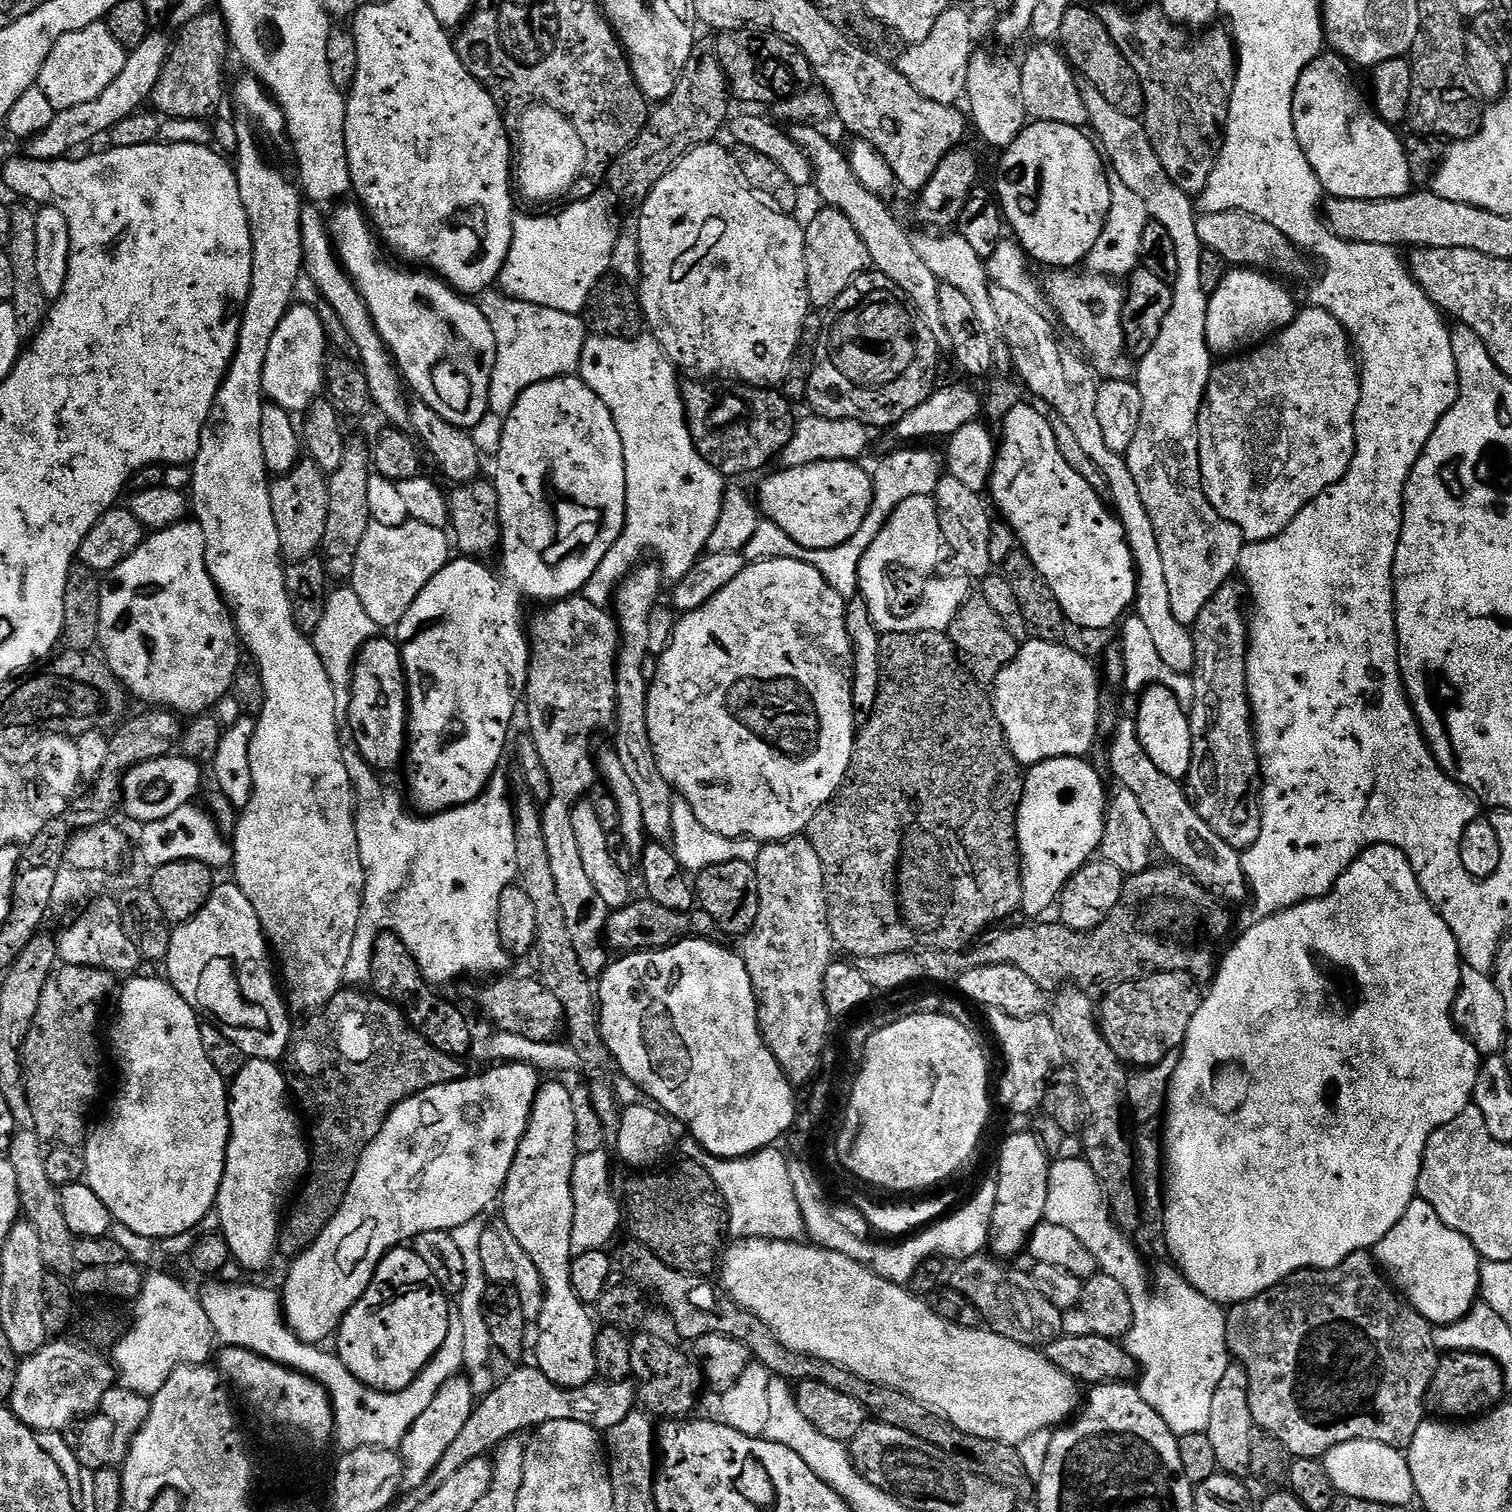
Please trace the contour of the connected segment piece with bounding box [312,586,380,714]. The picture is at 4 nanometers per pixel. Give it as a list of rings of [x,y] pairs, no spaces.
[[[340,586],[329,593],[326,613],[323,614],[322,622],[312,634],[312,641],[334,686],[335,704],[339,713],[347,713],[349,702],[352,698],[352,678],[356,665],[356,658],[366,642],[373,640],[379,633],[379,628],[367,614],[362,605],[361,598],[351,586]]]

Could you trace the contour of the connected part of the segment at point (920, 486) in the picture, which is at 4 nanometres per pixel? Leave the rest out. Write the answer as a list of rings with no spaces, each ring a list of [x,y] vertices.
[[[898,450],[888,455],[872,472],[872,500],[870,510],[863,519],[862,526],[858,528],[853,538],[850,538],[838,547],[830,550],[810,550],[798,546],[796,542],[780,526],[767,518],[761,519],[744,547],[742,553],[747,561],[777,560],[778,558],[794,558],[814,566],[823,576],[824,580],[838,595],[845,600],[857,597],[860,584],[860,568],[866,550],[873,545],[874,539],[881,533],[882,527],[907,498],[926,497],[935,495],[938,482],[944,475],[944,462],[938,455],[930,450]]]

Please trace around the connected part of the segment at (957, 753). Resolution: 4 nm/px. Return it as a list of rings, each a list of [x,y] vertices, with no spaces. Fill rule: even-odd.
[[[885,632],[880,638],[880,689],[878,690],[878,702],[874,702],[874,714],[870,714],[868,721],[859,729],[856,737],[856,749],[852,752],[852,764],[848,768],[848,777],[844,779],[844,784],[833,796],[832,800],[824,805],[818,814],[809,822],[806,835],[808,841],[818,850],[818,858],[822,858],[822,874],[824,875],[824,889],[826,898],[832,896],[832,922],[829,926],[836,928],[836,935],[832,937],[835,947],[844,952],[849,952],[852,958],[860,957],[884,957],[886,954],[900,953],[911,950],[933,950],[941,952],[963,951],[965,946],[971,945],[985,930],[999,925],[1007,918],[1011,912],[1019,913],[1022,902],[1022,882],[1020,881],[1020,843],[1016,837],[1016,815],[1020,809],[1020,799],[1024,793],[1024,777],[1022,765],[1014,758],[1010,750],[1008,740],[1004,737],[1002,726],[998,722],[996,705],[994,700],[984,700],[985,696],[980,696],[985,685],[979,684],[967,668],[964,667],[956,648],[952,645],[952,640],[947,632]]]

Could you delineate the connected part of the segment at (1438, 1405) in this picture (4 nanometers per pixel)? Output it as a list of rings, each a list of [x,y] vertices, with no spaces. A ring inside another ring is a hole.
[[[1454,1352],[1445,1355],[1436,1365],[1432,1373],[1432,1381],[1428,1387],[1427,1403],[1437,1417],[1451,1418],[1456,1422],[1464,1422],[1469,1418],[1479,1418],[1493,1408],[1505,1403],[1506,1389],[1504,1376],[1498,1364],[1479,1353]]]

